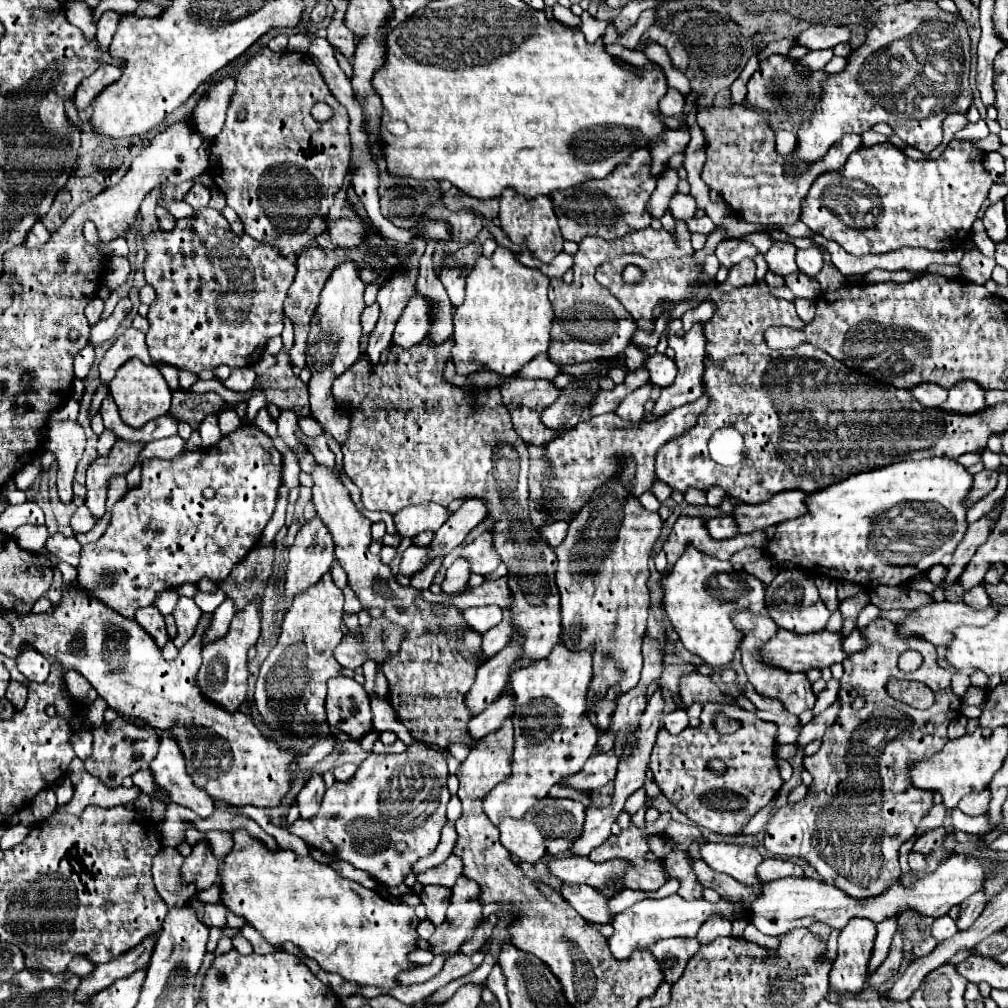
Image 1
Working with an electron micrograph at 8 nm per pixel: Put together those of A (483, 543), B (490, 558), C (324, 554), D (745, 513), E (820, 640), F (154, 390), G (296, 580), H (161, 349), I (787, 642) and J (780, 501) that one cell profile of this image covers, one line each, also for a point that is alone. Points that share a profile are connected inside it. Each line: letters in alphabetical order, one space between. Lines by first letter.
A B
C G
D J
E I
F
H

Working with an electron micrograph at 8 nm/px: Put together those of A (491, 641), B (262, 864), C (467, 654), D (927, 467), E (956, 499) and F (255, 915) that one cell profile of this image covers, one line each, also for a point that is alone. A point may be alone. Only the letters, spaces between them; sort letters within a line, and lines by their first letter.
A
B F
C
D E

